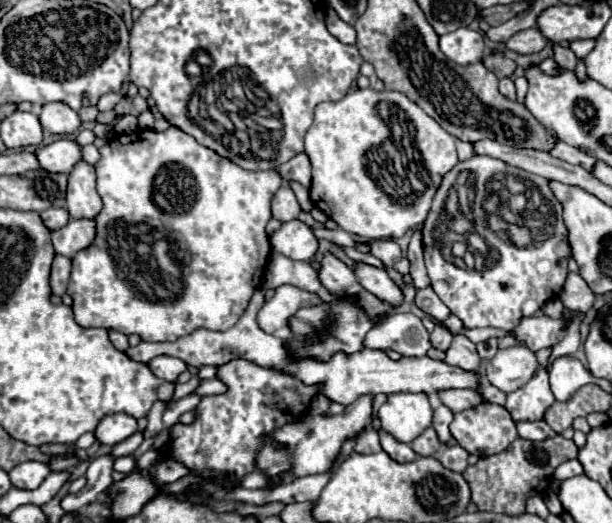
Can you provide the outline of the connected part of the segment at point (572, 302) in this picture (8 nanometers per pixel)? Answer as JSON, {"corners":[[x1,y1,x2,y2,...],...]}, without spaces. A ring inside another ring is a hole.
{"corners":[[568,273,566,283,564,283,562,293,558,295,558,299,564,305,562,315,568,319,566,325,564,325,564,329,568,329,576,313,586,313,592,307,594,293,590,291,588,283,580,277,580,273]]}

